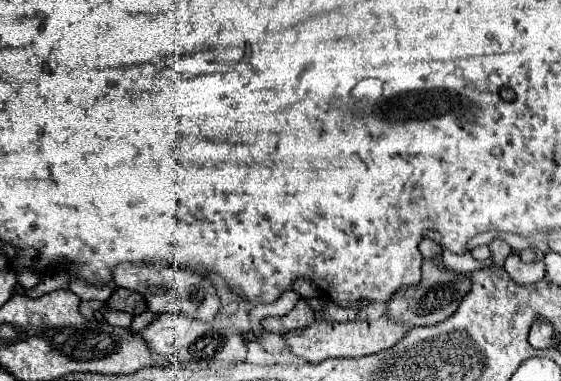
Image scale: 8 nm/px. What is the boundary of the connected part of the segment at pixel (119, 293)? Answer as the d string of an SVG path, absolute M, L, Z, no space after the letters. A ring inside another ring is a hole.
M115 288L111 298L107 300L109 310L119 310L119 312L129 312L133 316L145 312L145 302L137 292L131 292L127 288Z

